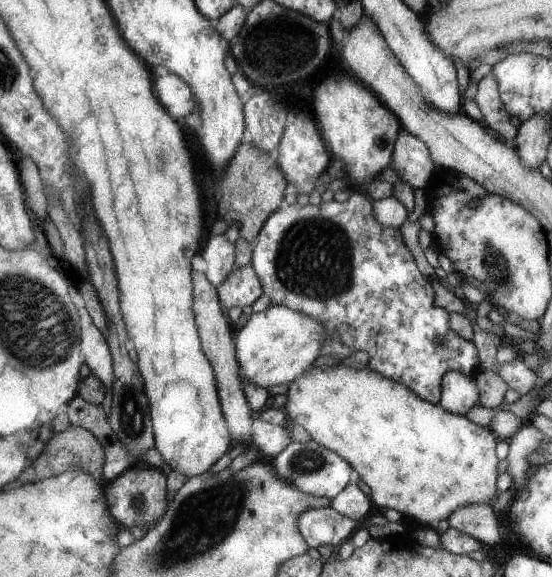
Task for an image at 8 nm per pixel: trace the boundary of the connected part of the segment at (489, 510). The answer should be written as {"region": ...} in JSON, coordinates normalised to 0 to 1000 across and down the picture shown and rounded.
{"region":[[[888,872],[839,877],[810,901],[815,913],[861,929],[886,950],[906,936],[900,894]]]}

